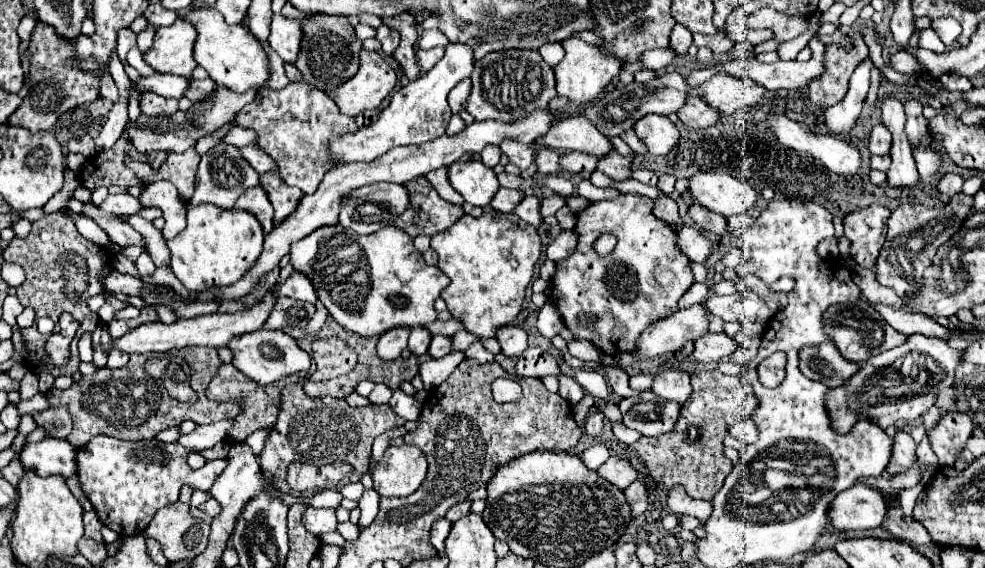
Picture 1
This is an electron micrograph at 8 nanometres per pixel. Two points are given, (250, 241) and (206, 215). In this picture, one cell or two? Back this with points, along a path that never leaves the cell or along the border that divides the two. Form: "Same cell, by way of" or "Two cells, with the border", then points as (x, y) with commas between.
Same cell, by way of (227, 237)

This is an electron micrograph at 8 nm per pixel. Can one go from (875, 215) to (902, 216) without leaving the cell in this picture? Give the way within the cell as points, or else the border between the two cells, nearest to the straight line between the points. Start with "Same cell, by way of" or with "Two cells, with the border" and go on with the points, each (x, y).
Two cells, with the border (875, 270), (878, 256), (885, 242), (887, 221), (892, 212)

